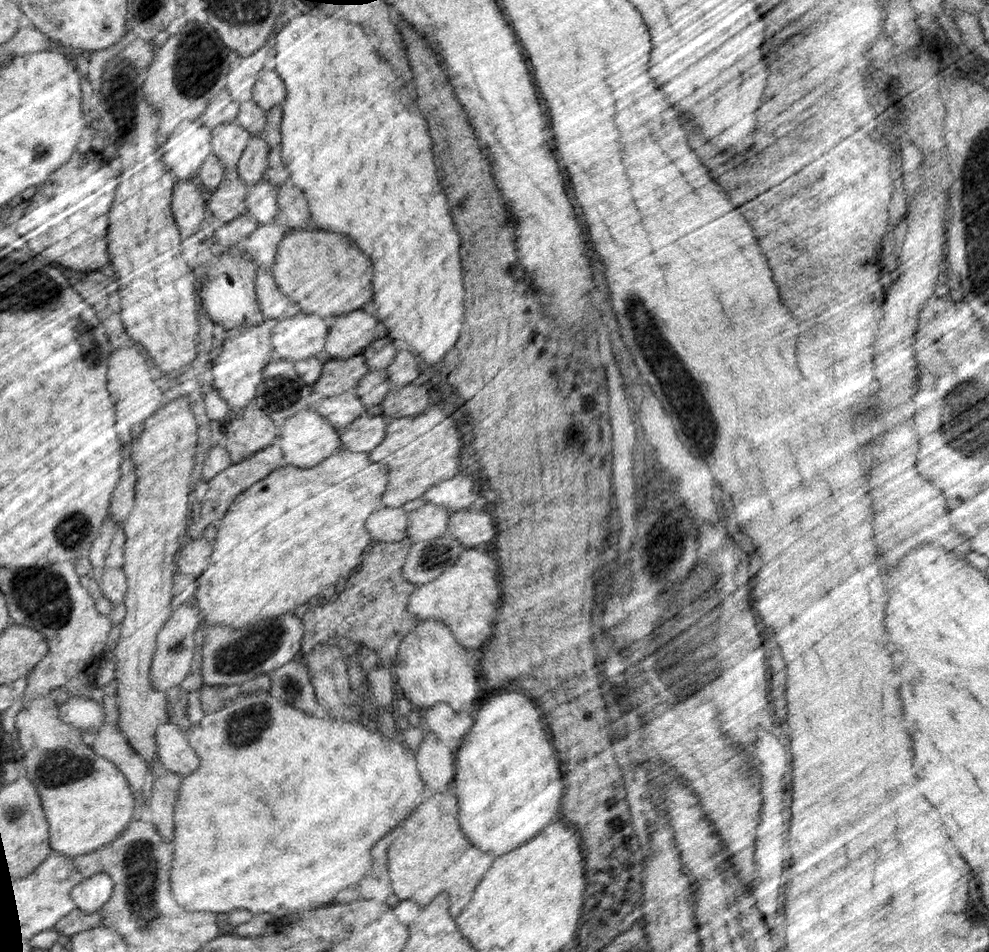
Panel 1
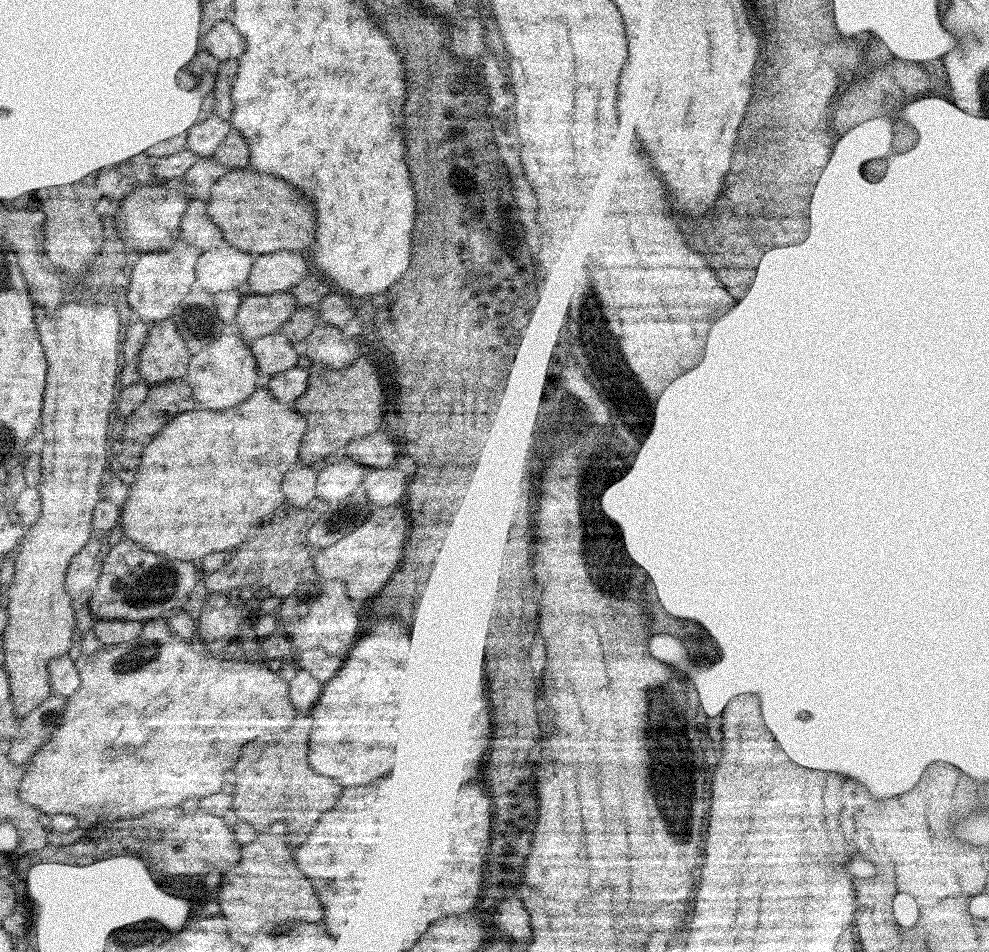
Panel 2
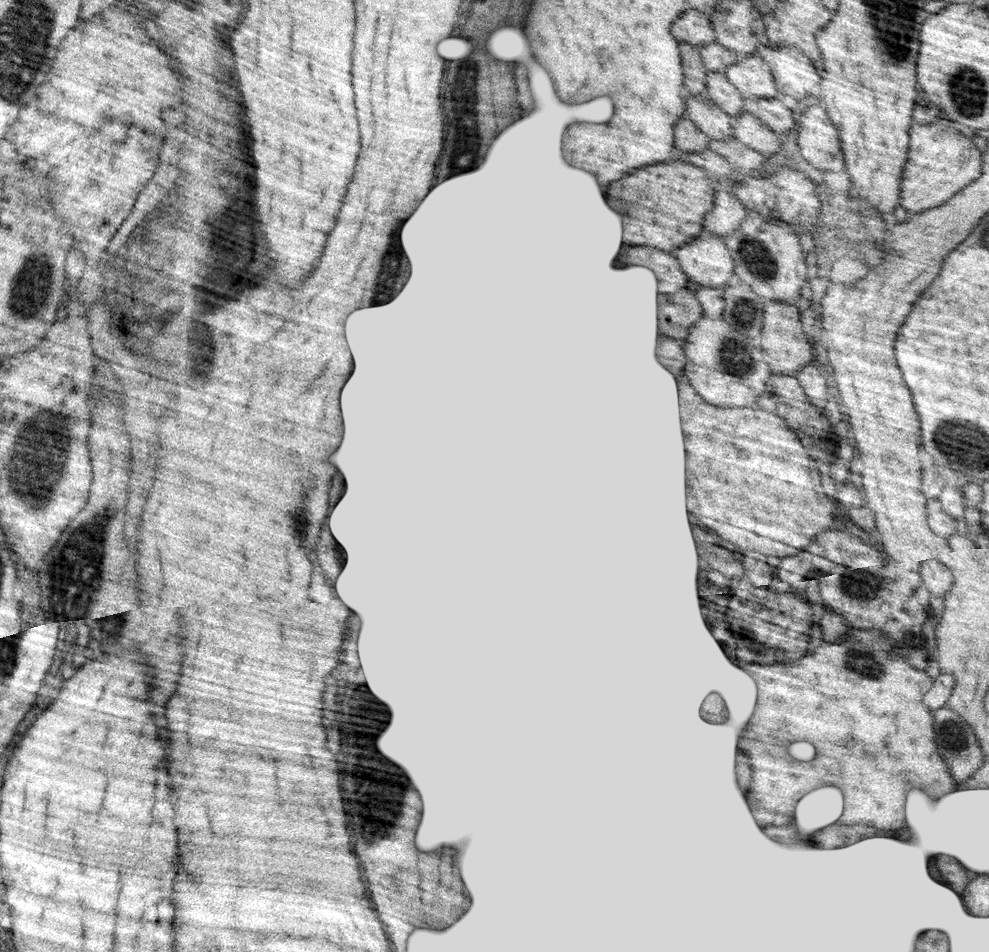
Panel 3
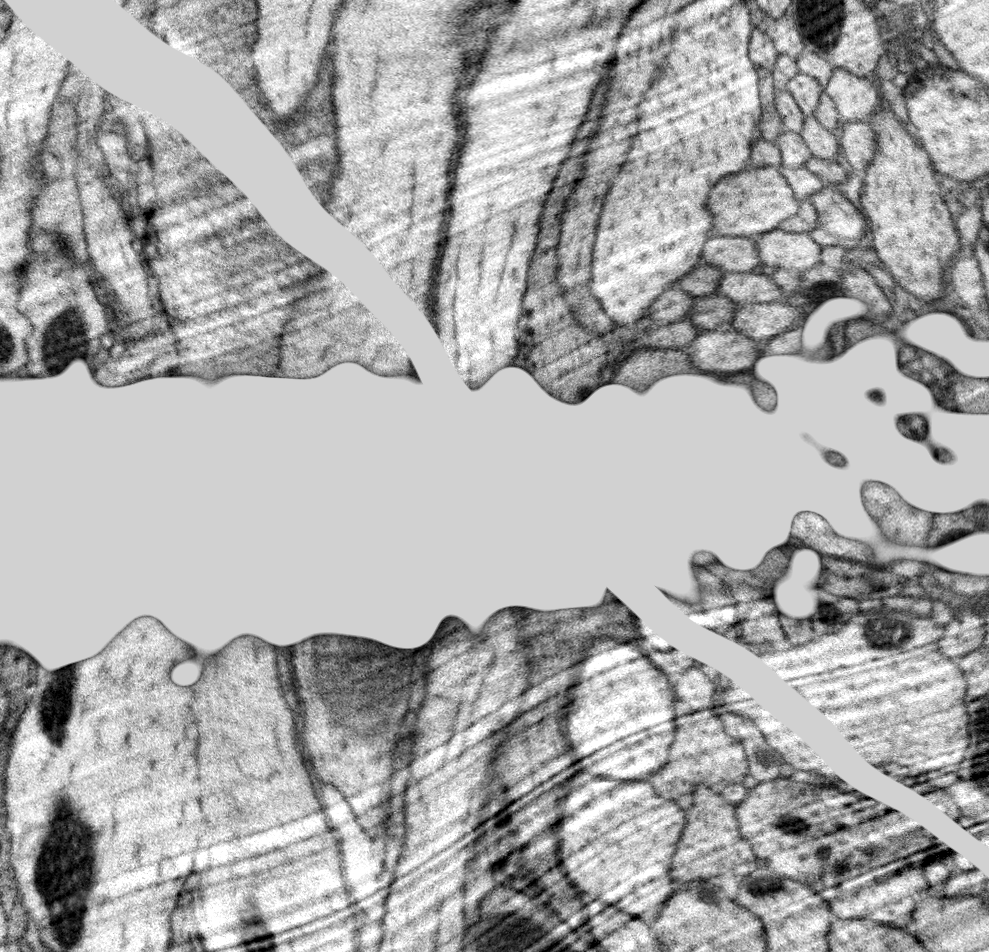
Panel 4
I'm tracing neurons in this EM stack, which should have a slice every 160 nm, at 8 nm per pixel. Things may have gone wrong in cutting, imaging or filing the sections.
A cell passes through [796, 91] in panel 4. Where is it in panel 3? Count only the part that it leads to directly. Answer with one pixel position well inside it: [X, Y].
[754, 78]

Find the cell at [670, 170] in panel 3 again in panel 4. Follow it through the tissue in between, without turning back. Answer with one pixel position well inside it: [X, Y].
[751, 204]

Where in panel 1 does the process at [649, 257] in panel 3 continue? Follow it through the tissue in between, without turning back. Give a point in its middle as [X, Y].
[347, 335]

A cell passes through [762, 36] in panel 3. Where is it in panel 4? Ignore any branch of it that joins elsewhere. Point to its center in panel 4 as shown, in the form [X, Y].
[809, 63]

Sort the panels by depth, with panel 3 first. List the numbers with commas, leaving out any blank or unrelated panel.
3, 2, 1, 4

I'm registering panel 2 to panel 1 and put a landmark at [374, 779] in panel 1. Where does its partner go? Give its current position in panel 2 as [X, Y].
[235, 712]

